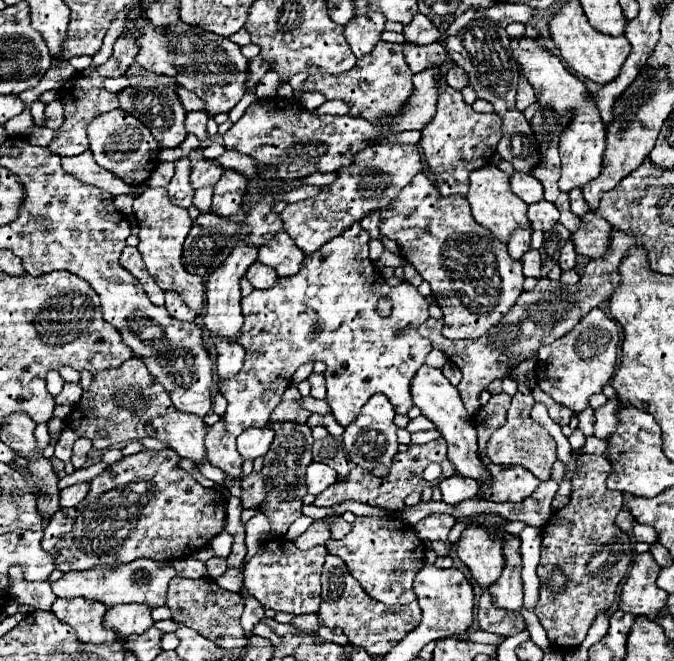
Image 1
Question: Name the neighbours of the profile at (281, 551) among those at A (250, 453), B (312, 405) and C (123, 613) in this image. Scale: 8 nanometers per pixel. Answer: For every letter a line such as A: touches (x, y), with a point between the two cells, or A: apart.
A: apart
B: apart
C: apart

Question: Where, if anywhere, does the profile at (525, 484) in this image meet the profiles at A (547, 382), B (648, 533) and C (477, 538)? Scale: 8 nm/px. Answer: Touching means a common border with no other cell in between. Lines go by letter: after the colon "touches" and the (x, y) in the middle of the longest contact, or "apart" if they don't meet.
A: apart
B: apart
C: apart

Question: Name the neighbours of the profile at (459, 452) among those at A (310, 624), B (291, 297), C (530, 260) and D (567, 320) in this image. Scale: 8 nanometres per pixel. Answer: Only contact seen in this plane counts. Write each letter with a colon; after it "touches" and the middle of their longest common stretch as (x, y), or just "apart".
A: apart
B: touches (411, 382)
C: apart
D: touches (463, 402)

